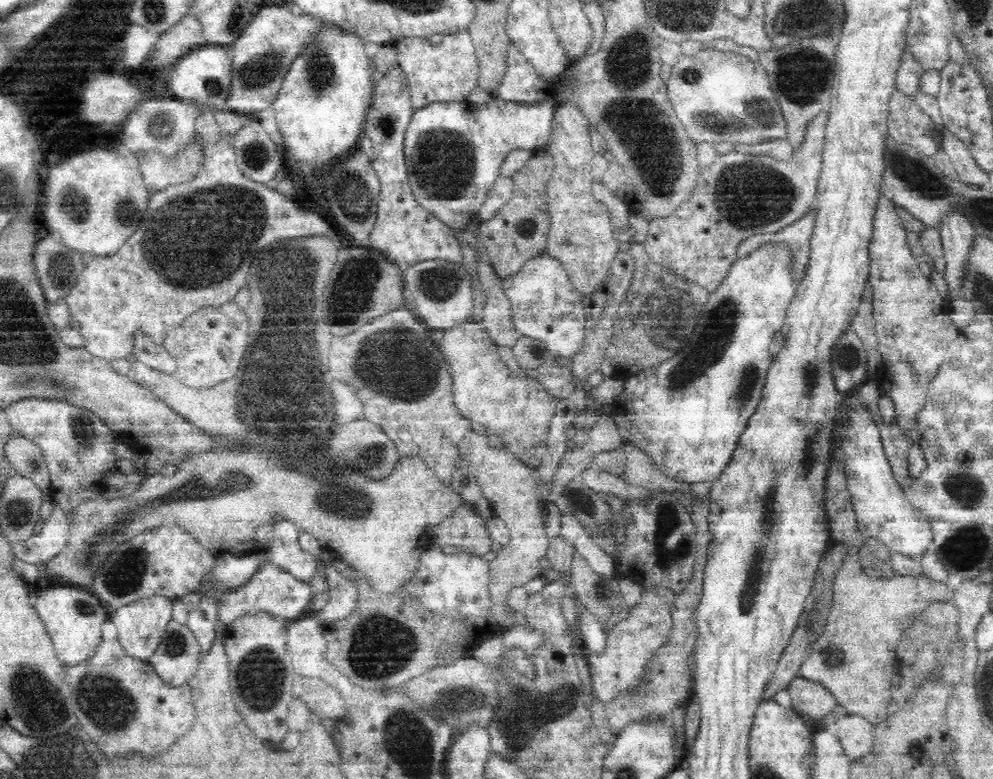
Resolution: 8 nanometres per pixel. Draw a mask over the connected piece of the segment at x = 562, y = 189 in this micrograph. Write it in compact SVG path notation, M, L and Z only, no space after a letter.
M568 105L555 109L555 144L549 151L554 155L556 170L547 182L548 208L551 214L550 236L547 251L559 258L567 268L572 282L583 294L596 292L600 281L606 276L611 262L618 254L621 242L632 232L628 220L619 224L612 222L610 208L596 199L591 186L591 159L595 152L591 148L591 127L580 118L580 113Z

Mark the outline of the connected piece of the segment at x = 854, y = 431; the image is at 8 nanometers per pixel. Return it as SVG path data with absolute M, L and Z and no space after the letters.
M861 408L852 414L852 428L848 428L845 452L848 457L848 488L859 520L859 530L866 538L877 537L889 550L901 552L919 562L935 547L930 526L922 518L916 518L914 511L904 503L902 488L885 461L878 430L861 414Z

